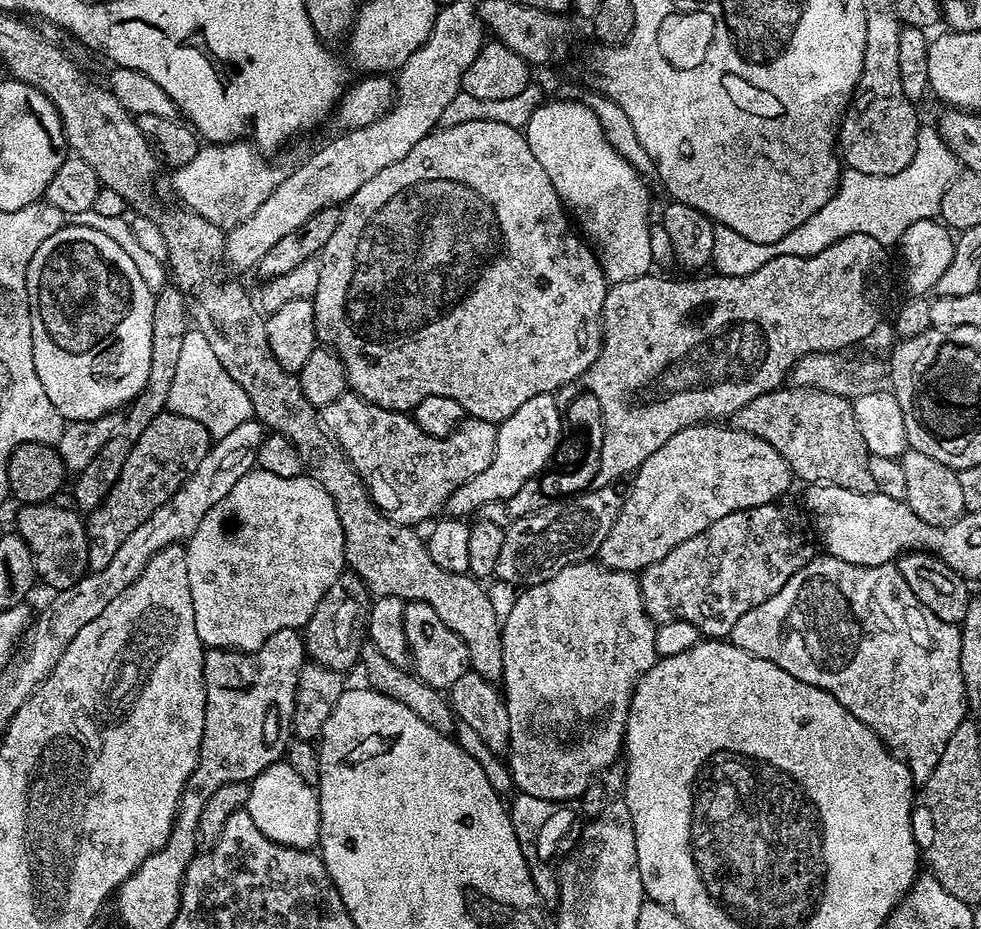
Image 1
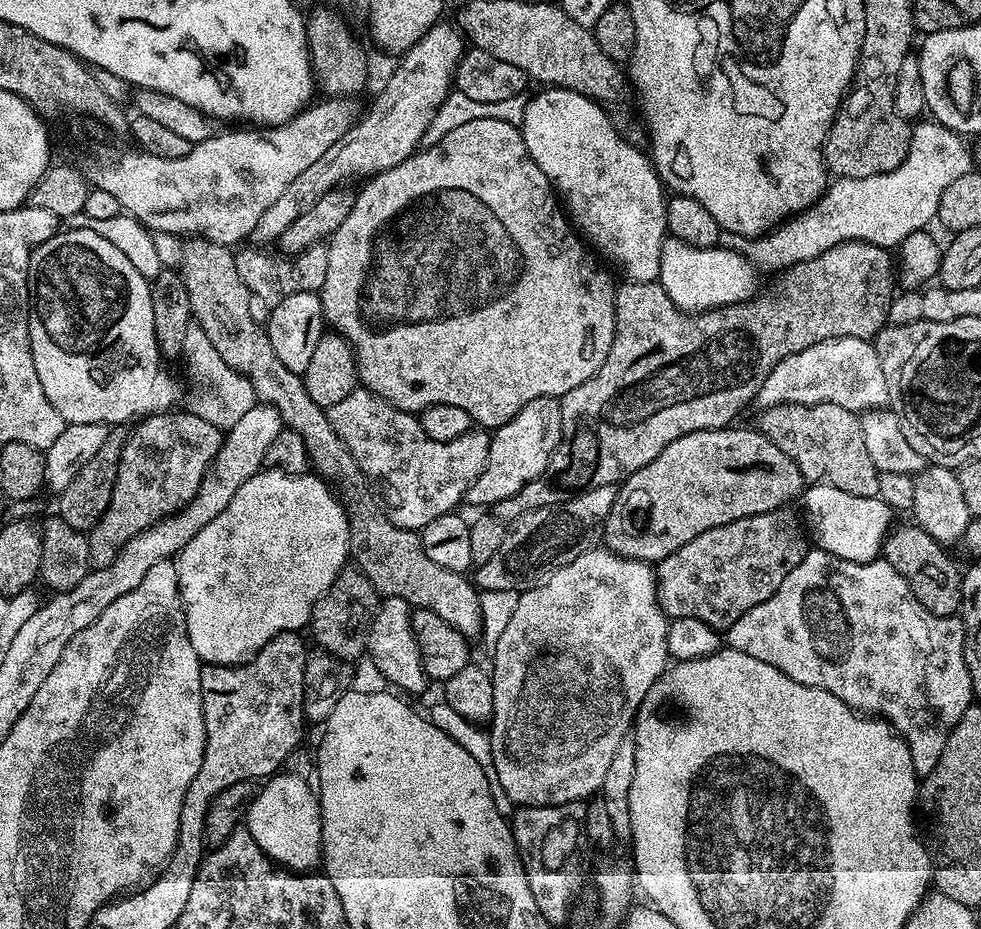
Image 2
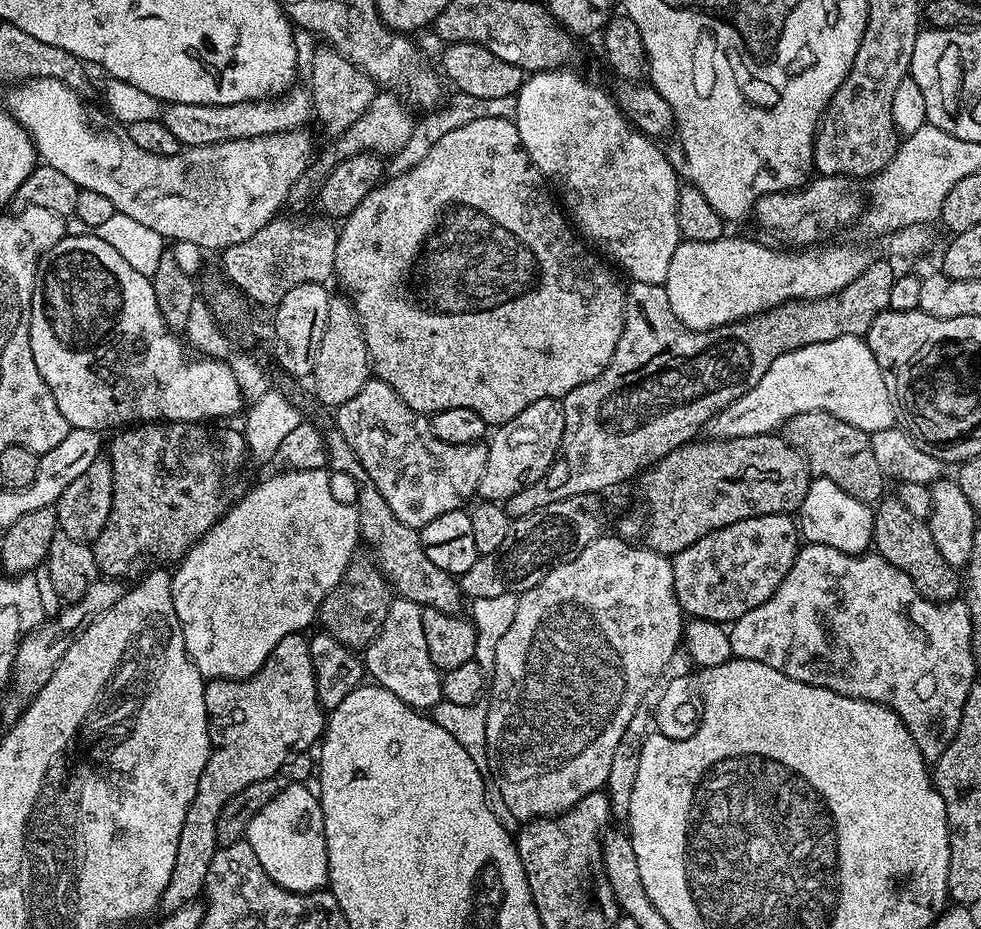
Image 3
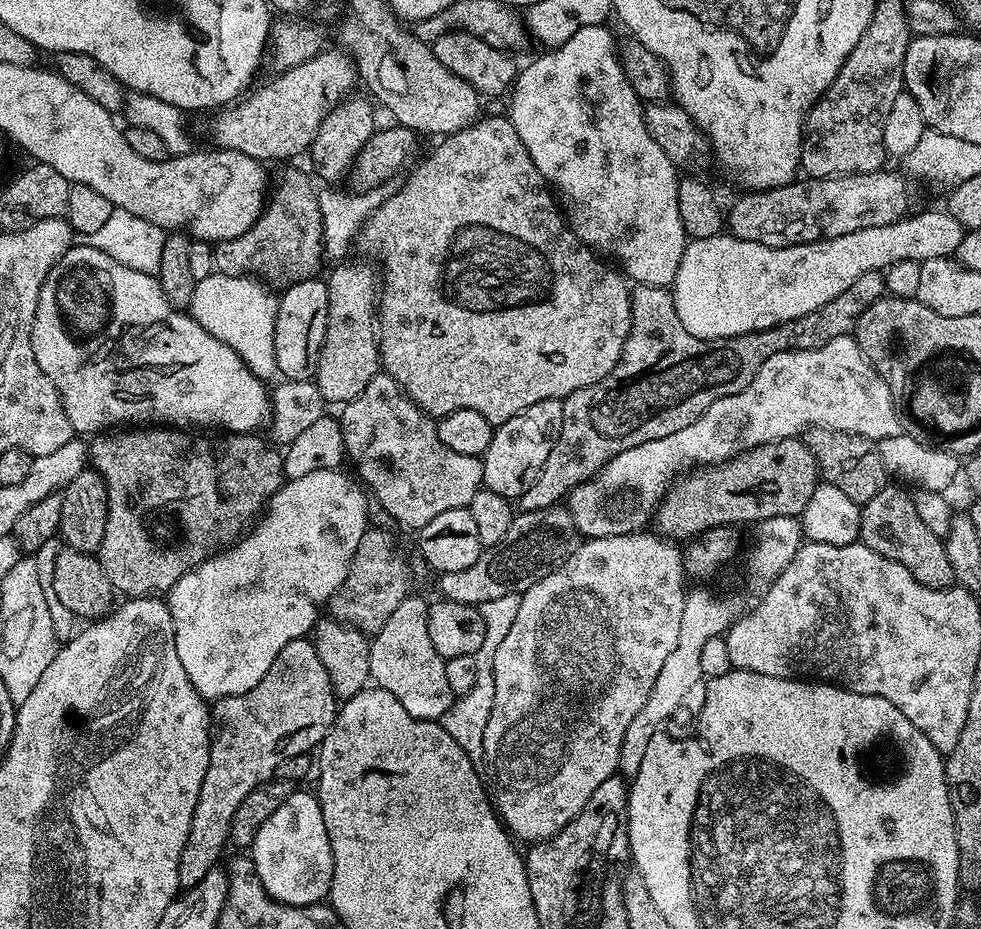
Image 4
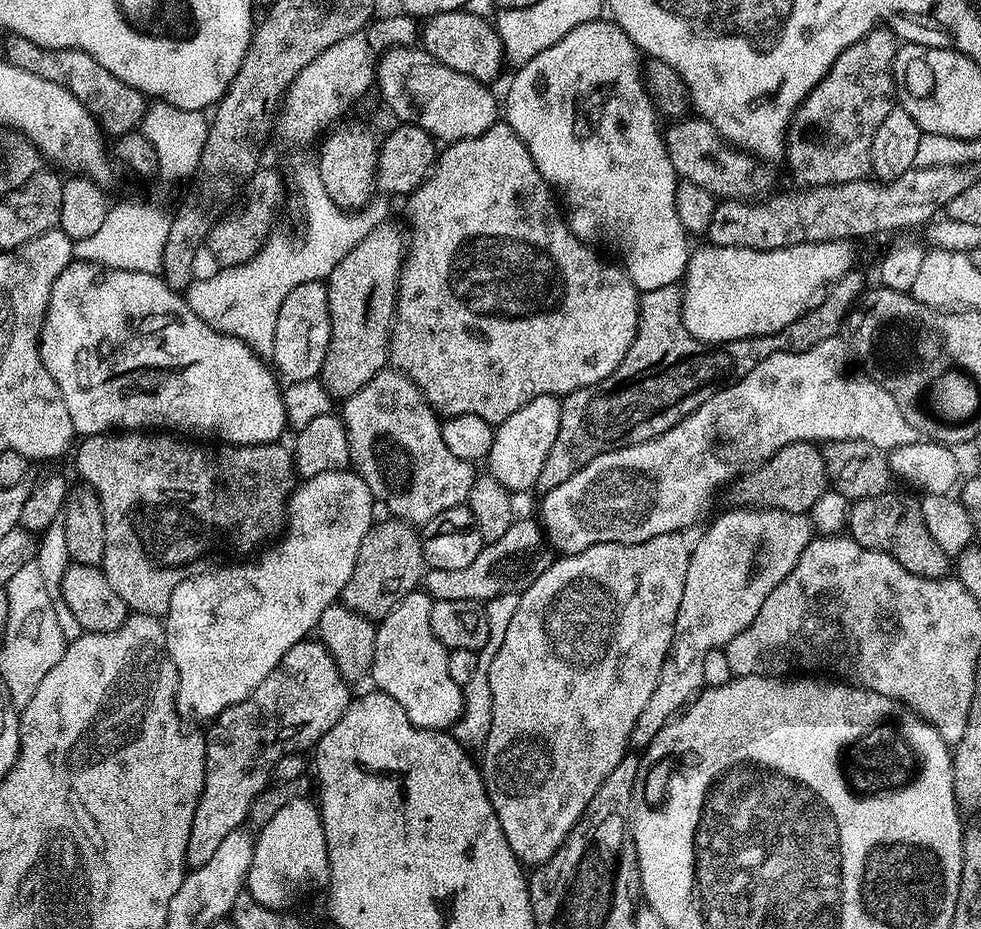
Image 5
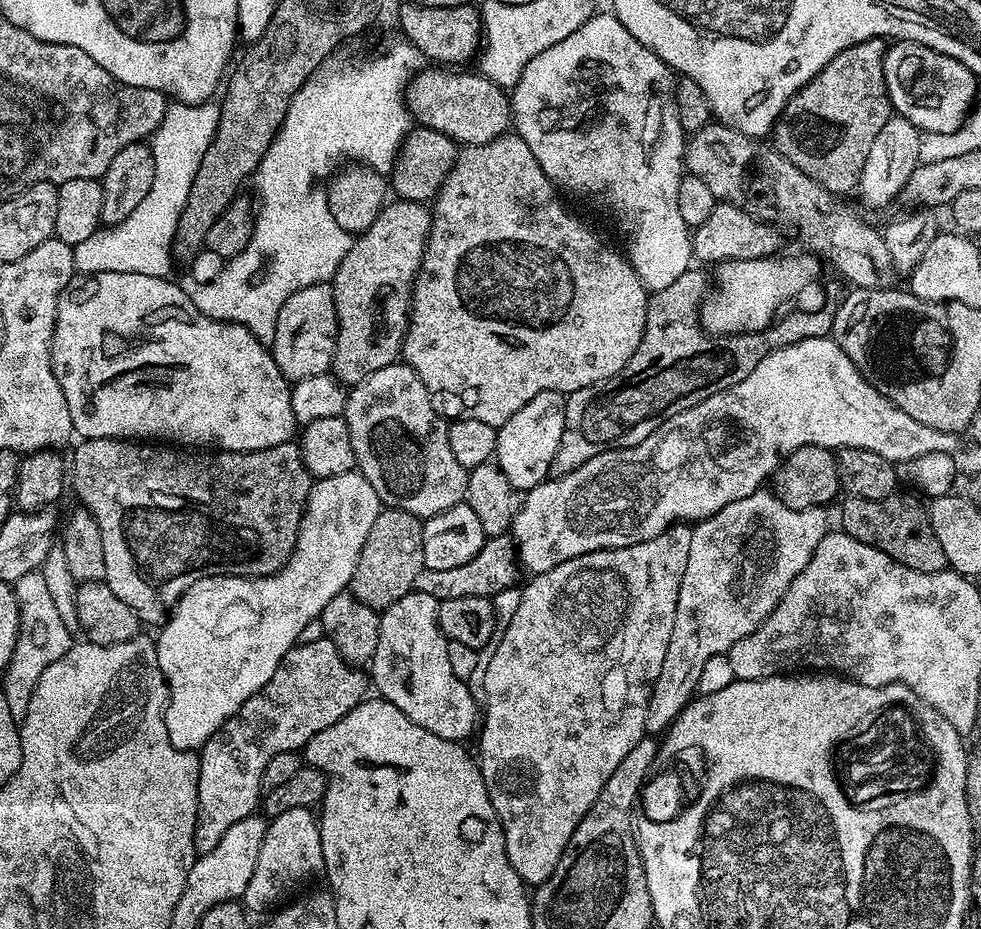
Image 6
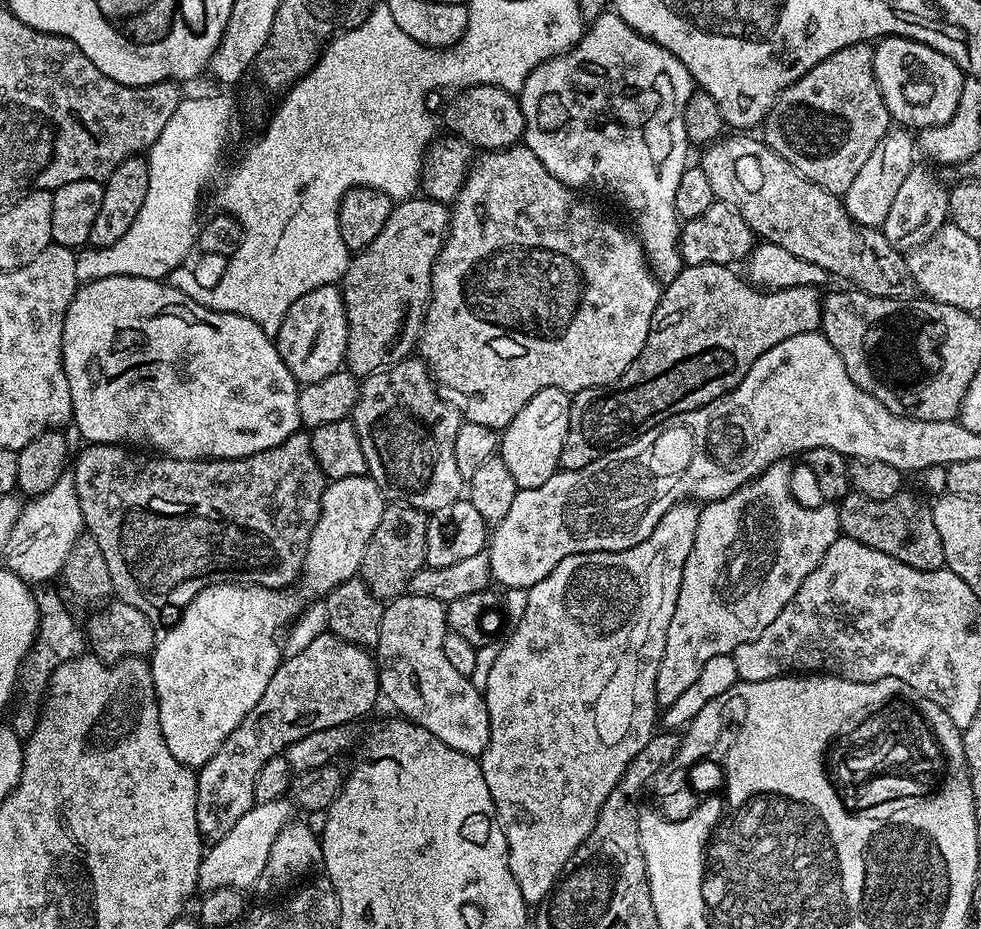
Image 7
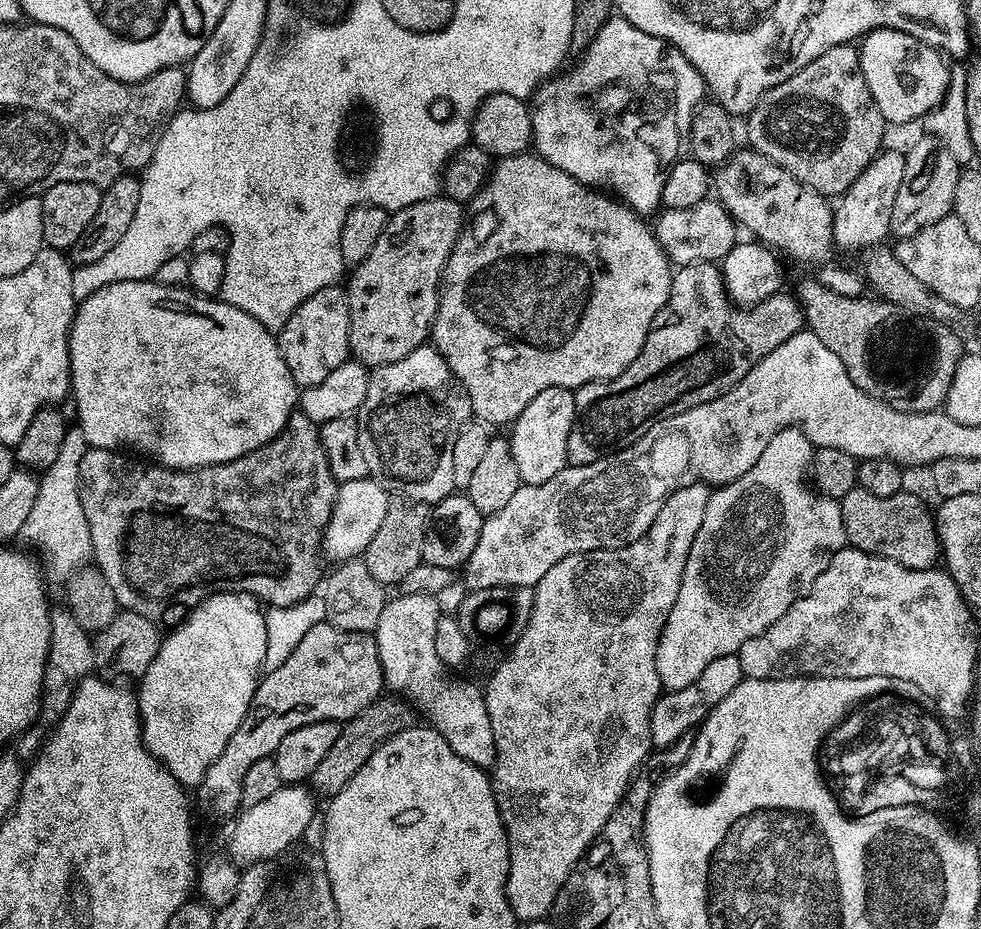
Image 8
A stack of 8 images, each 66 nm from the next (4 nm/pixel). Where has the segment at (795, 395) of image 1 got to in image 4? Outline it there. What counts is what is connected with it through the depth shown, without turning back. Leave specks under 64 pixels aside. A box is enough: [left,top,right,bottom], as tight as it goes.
[806,428,886,506]

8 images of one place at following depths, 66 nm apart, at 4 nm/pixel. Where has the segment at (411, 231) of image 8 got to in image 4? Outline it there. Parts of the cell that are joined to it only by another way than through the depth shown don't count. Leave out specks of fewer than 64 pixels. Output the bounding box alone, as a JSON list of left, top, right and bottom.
[314,263,381,405]

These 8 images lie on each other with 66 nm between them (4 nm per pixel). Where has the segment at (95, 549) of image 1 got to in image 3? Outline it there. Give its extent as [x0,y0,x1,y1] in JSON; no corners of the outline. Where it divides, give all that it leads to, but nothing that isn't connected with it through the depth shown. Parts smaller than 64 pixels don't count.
[91,420,249,578]

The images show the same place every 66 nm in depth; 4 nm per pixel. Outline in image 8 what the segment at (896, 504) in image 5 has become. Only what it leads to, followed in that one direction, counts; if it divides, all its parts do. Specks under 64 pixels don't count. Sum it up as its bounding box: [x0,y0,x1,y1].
[838,487,941,570]

